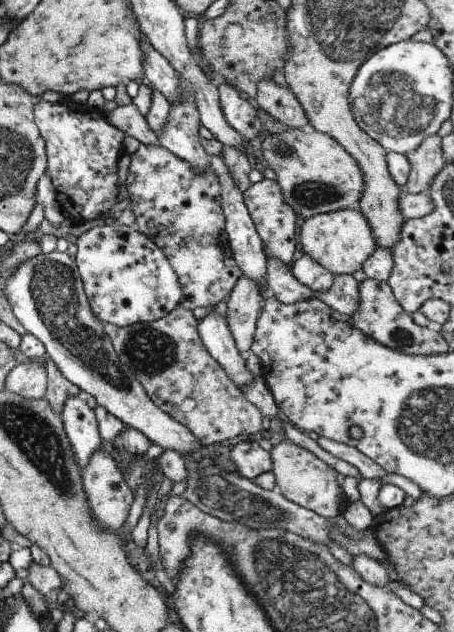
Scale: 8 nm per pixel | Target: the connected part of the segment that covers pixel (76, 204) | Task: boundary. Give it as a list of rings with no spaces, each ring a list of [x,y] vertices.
[[[66,98],[56,103],[37,100],[35,123],[45,140],[48,176],[52,180],[65,218],[81,224],[103,223],[103,219],[112,214],[112,208],[118,202],[118,161],[124,154],[125,134],[110,124],[104,113]]]

